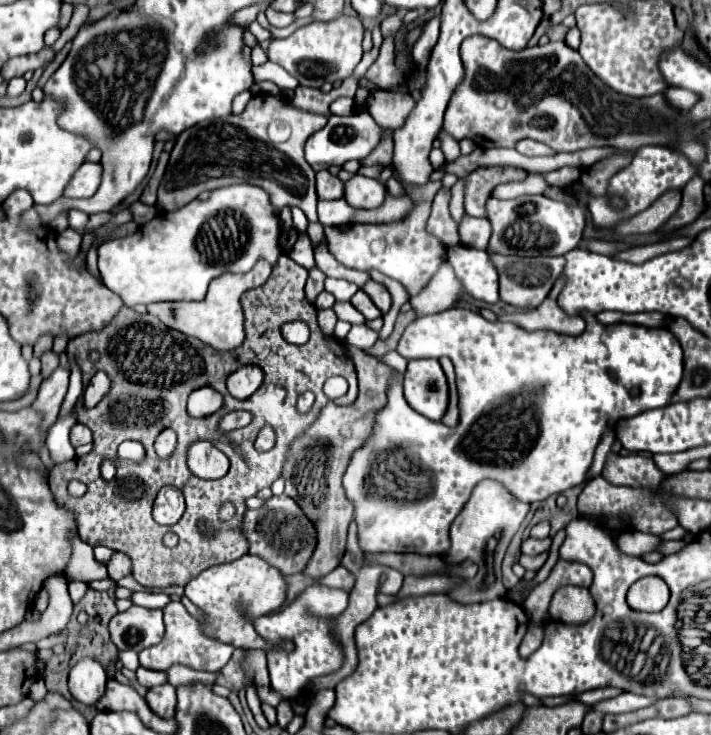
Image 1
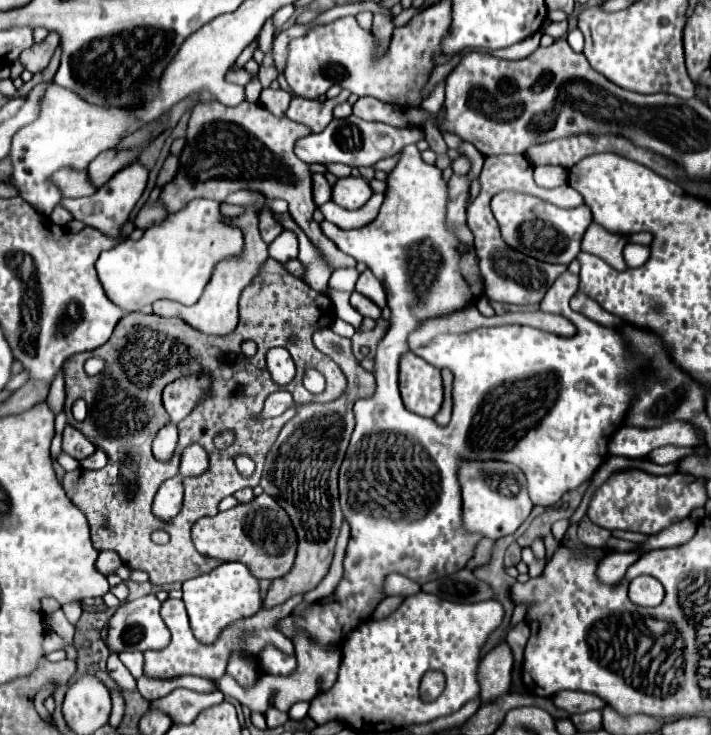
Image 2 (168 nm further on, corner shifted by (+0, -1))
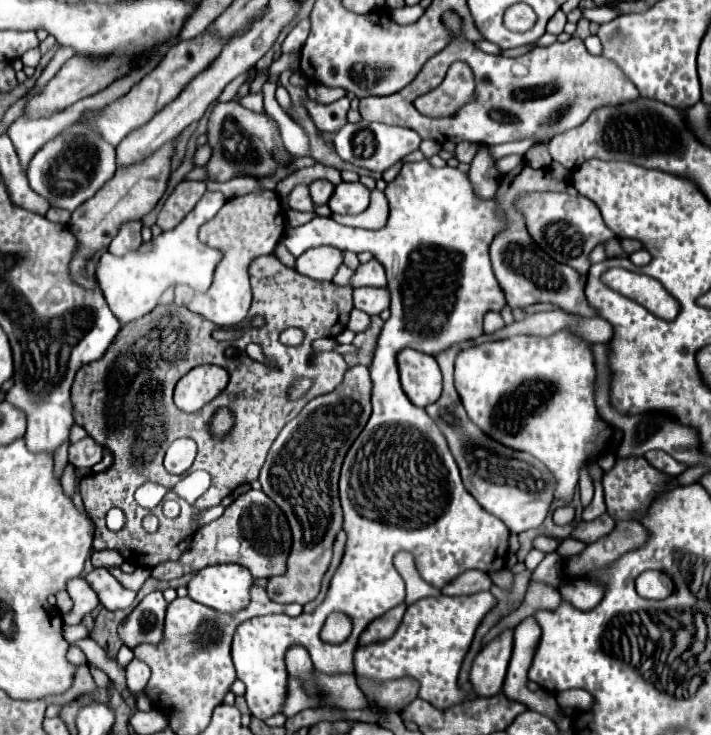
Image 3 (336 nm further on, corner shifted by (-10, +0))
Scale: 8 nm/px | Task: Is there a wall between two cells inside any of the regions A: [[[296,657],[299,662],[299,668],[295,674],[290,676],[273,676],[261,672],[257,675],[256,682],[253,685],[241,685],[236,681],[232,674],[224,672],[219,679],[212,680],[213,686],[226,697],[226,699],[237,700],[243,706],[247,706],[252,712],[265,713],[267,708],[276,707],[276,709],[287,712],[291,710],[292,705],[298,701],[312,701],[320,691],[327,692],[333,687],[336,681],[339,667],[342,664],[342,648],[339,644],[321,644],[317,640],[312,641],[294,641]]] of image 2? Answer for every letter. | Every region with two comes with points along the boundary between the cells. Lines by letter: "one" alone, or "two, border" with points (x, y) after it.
A: one

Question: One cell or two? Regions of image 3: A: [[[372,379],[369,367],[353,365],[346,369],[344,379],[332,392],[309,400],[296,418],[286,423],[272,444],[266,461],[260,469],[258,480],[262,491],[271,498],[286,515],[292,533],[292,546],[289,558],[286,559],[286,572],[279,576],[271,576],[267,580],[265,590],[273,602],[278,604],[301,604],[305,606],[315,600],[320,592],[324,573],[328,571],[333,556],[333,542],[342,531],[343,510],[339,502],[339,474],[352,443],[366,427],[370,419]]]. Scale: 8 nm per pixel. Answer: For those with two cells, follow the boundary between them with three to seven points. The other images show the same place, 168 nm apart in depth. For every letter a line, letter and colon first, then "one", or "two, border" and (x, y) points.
A: one

